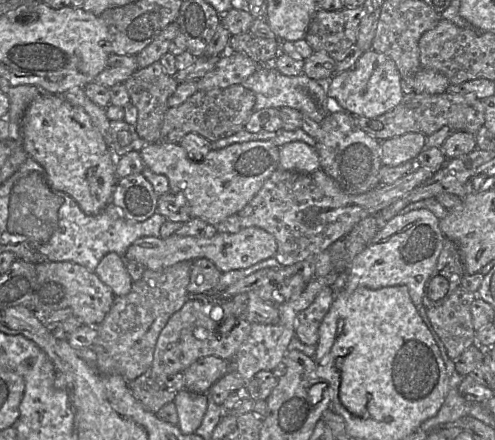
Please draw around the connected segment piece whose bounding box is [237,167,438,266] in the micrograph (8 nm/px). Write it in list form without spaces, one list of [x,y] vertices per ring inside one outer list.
[[[420,167],[393,184],[379,184],[366,193],[352,195],[344,192],[322,169],[301,173],[278,168],[237,214],[242,228],[254,226],[272,234],[277,242],[274,257],[281,266],[290,266],[323,252],[361,220],[401,199],[437,171]]]

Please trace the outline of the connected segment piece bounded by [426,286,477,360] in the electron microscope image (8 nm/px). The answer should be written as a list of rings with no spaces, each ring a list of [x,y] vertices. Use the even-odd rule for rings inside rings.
[[[459,286],[442,305],[426,309],[434,330],[452,360],[477,344],[471,313],[471,306],[476,298],[477,293]]]

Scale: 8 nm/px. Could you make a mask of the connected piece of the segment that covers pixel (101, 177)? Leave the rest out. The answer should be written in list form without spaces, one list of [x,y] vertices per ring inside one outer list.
[[[42,92],[24,112],[19,124],[19,139],[28,156],[44,168],[52,186],[72,197],[85,214],[97,215],[111,203],[119,180],[115,155],[83,108],[70,104],[61,95]]]

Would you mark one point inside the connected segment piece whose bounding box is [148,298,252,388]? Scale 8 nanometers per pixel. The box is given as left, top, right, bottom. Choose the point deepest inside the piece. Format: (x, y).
(190, 334)

